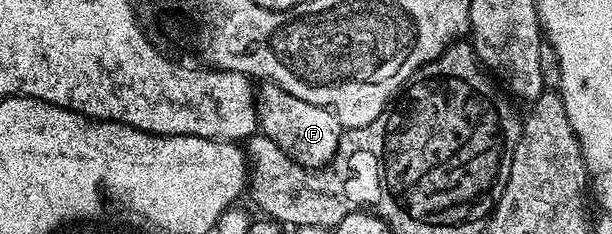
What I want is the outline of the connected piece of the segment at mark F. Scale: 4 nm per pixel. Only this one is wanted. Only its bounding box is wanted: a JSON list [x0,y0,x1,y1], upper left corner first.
[255,81,344,167]

